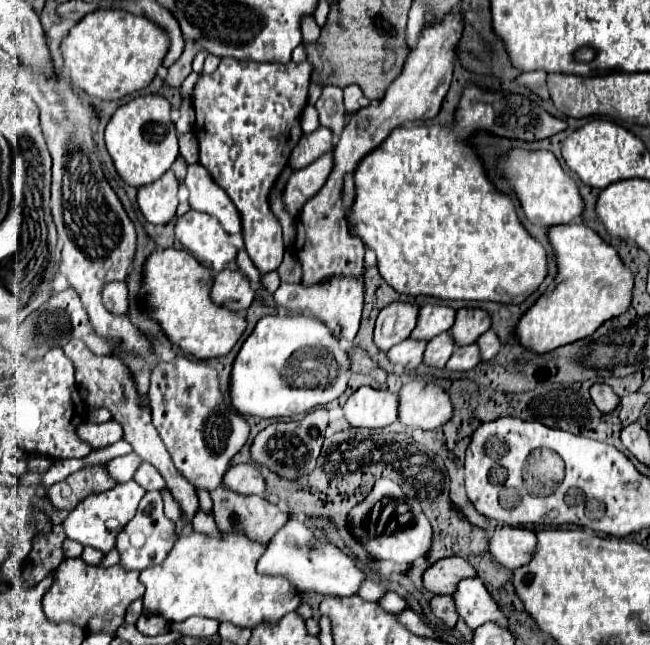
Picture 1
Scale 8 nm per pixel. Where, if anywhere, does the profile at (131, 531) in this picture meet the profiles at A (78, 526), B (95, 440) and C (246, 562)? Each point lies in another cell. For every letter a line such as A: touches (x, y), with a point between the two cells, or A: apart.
A: touches (128, 521)
B: apart
C: touches (164, 559)

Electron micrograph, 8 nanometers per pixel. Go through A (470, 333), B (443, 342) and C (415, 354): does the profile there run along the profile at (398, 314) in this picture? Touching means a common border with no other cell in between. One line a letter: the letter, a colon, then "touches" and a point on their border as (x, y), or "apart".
A: apart
B: apart
C: touches (397, 343)

